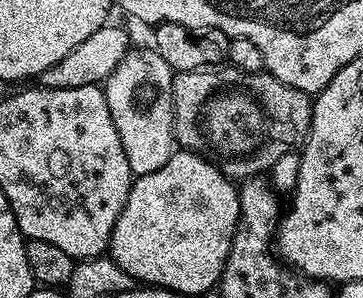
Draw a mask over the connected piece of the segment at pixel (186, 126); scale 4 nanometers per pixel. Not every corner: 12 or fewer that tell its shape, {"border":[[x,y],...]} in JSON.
{"border":[[230,64],[179,72],[175,140],[229,179],[306,142],[312,95]]}

